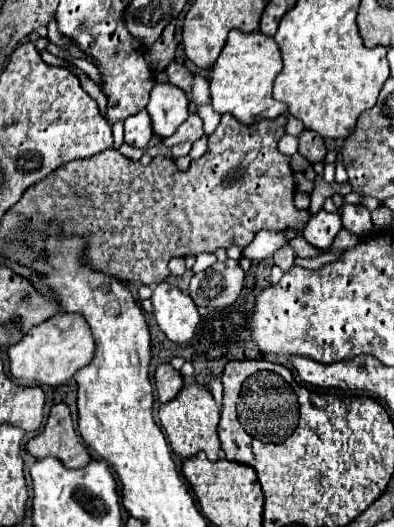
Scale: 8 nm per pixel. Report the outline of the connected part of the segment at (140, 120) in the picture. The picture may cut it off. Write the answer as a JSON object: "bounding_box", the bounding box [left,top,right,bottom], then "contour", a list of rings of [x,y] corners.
{"bounding_box":[124,111,152,147],"contour":[[[140,111],[124,121],[124,141],[132,147],[146,147],[152,139],[152,121],[148,111]]]}

